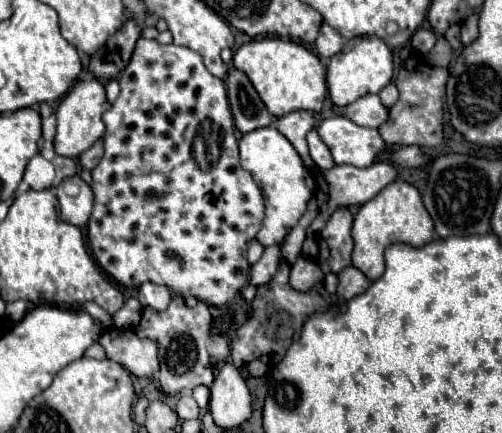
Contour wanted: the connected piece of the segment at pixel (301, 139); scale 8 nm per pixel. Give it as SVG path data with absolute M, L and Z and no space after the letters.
M294 110L290 114L284 114L282 118L276 120L276 128L290 140L290 144L298 150L298 154L302 156L304 164L310 170L316 170L310 154L308 154L308 146L306 146L306 134L310 128L314 128L314 116L310 112L304 110Z

